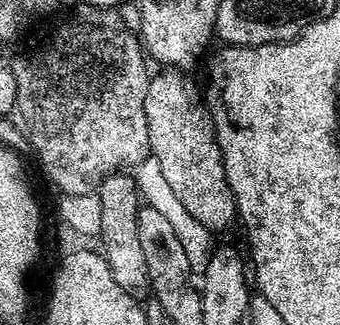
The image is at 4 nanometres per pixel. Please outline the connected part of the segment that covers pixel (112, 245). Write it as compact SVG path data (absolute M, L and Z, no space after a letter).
M131 173L111 174L100 185L98 197L100 200L98 242L104 245L102 253L108 261L110 276L114 276L118 288L122 288L122 292L126 292L131 298L147 299L150 287L146 272L146 255L142 252L142 244L138 241L138 212L142 205L142 199L138 193L138 183Z

